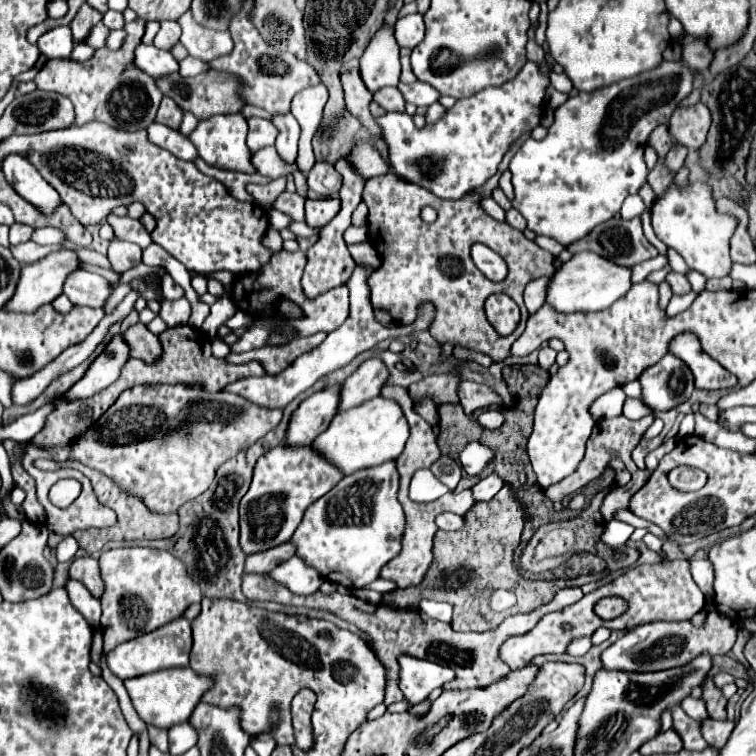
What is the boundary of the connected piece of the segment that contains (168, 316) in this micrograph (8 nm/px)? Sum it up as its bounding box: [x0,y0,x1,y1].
[161,297,191,327]

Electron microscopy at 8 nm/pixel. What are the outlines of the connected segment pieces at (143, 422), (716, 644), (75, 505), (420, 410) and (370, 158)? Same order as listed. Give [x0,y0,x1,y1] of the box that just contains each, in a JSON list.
[[19,385,281,513],[601,611,738,671],[39,497,117,547],[414,398,439,426],[349,145,389,177]]

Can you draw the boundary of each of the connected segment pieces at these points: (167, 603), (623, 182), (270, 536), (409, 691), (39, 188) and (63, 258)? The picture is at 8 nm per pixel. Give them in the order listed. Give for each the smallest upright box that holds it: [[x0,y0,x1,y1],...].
[[99,547,201,651],[509,39,713,245],[239,445,341,555],[399,657,454,703],[3,153,61,213],[3,249,77,313]]

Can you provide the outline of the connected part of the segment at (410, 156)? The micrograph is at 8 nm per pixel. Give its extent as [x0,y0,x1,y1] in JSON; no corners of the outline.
[377,61,549,199]

